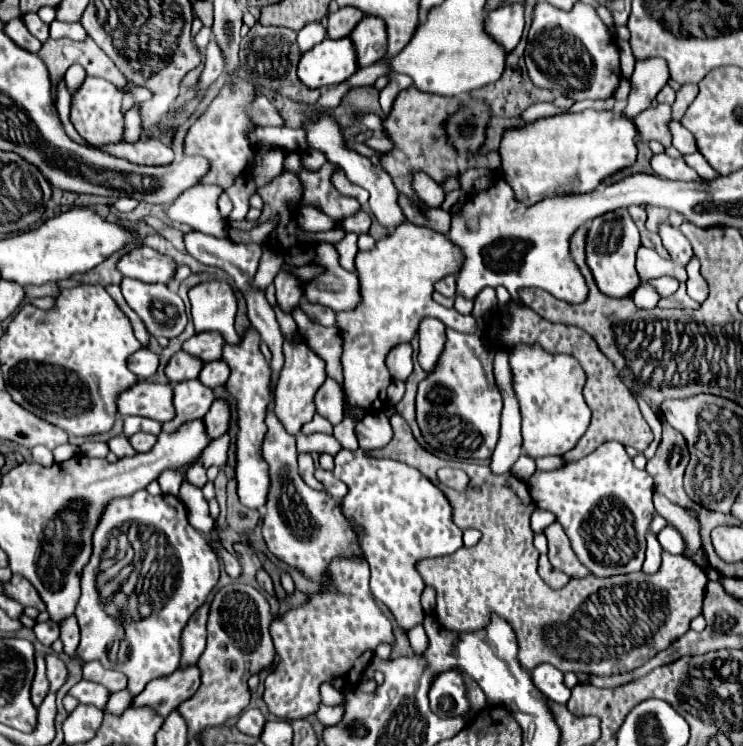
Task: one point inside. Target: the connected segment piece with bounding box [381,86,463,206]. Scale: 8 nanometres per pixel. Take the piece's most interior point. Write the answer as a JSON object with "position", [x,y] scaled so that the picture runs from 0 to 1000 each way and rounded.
{"position":[560,166]}

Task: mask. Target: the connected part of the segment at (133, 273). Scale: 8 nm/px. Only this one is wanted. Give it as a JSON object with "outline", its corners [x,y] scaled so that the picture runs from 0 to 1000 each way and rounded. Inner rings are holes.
{"outline":[[[184,330],[182,335],[176,335],[171,343],[160,349],[157,359],[166,370],[174,370],[174,373],[227,381],[236,370],[238,351],[214,340],[201,330]]]}

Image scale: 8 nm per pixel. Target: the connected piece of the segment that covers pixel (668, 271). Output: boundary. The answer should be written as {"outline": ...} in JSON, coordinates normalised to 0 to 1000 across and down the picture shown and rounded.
{"outline":[[[865,330],[857,338],[857,365],[865,375],[887,373],[887,370],[908,370],[914,378],[922,378],[926,374],[919,357],[908,354],[906,349],[892,349],[882,335],[873,335]]]}

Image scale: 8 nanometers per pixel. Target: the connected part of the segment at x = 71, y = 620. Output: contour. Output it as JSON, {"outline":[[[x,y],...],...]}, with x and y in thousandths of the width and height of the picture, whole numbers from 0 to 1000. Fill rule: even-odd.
{"outline":[[[93,826],[85,836],[82,836],[82,861],[87,863],[87,877],[98,879],[106,863],[106,839],[101,826]]]}

